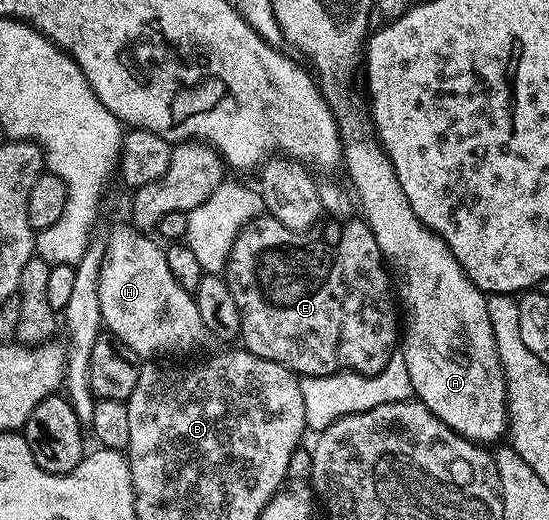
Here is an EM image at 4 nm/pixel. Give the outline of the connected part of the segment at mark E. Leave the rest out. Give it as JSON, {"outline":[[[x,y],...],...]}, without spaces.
{"outline":[[[261,217],[245,224],[229,253],[226,278],[230,293],[234,293],[234,301],[238,301],[240,339],[246,350],[266,361],[274,361],[278,365],[287,367],[289,371],[300,377],[305,375],[332,375],[336,371],[356,371],[360,375],[376,375],[388,364],[392,352],[398,347],[398,303],[394,298],[394,287],[390,282],[384,257],[378,249],[378,241],[374,241],[374,233],[367,223],[363,221],[352,222],[345,222],[341,226],[345,227],[341,231],[334,232],[329,239],[308,239],[312,237],[286,229],[286,225],[282,225],[277,219],[271,217]]]}

